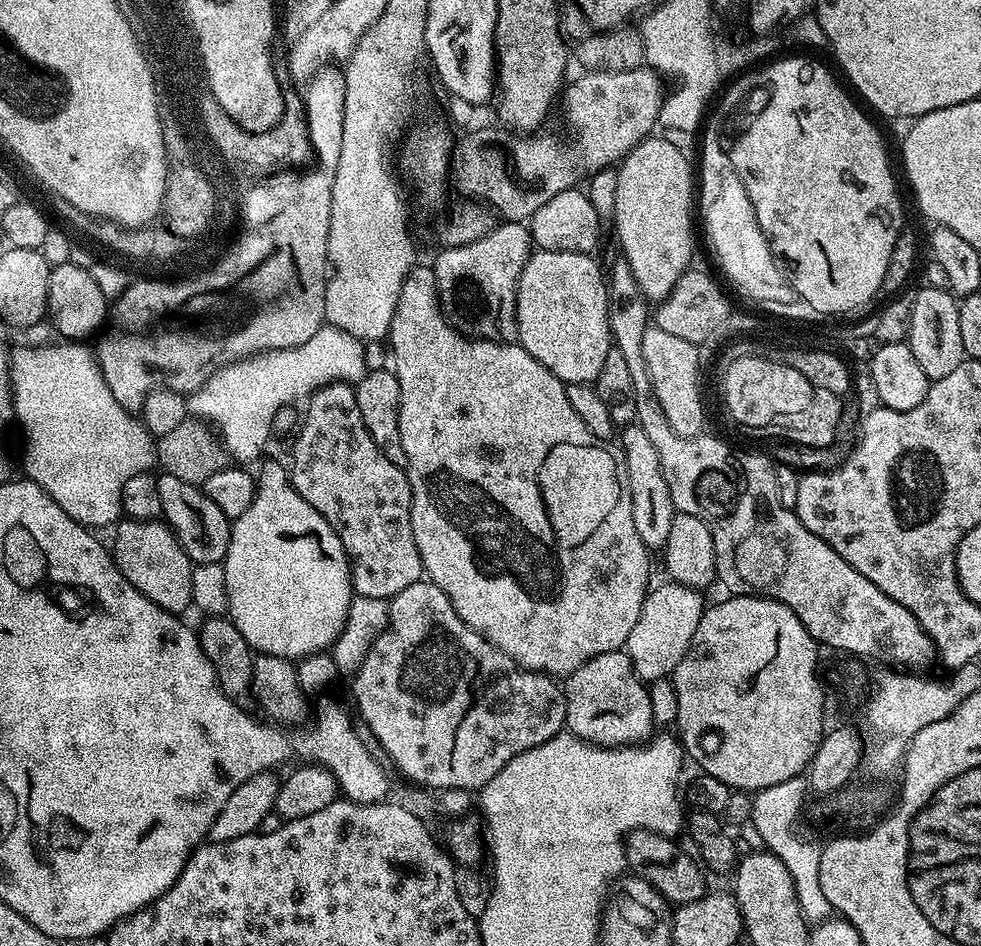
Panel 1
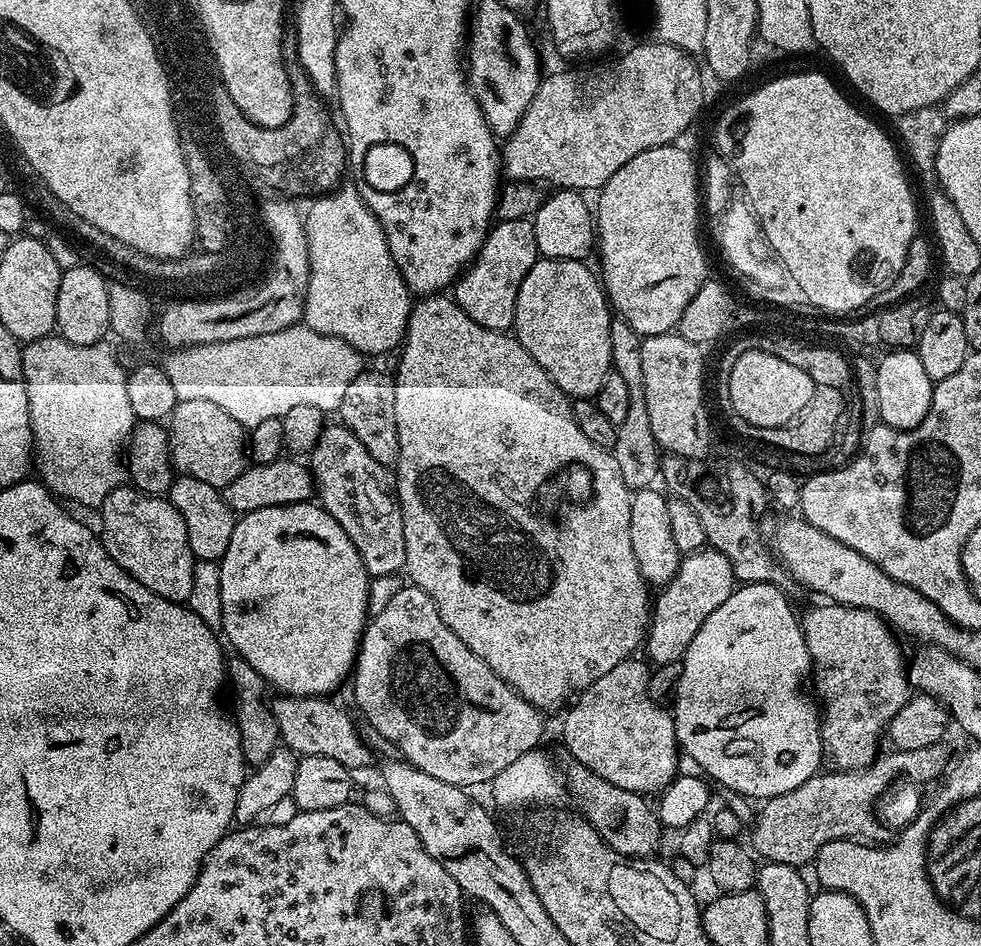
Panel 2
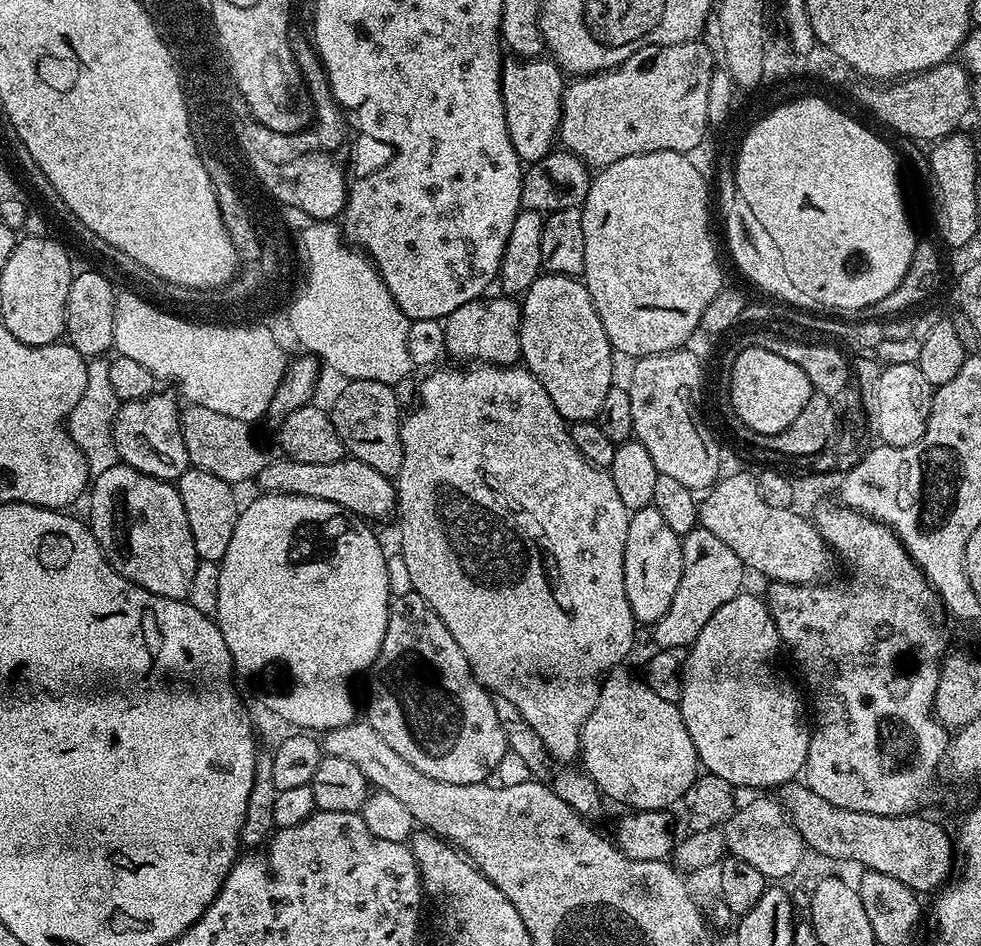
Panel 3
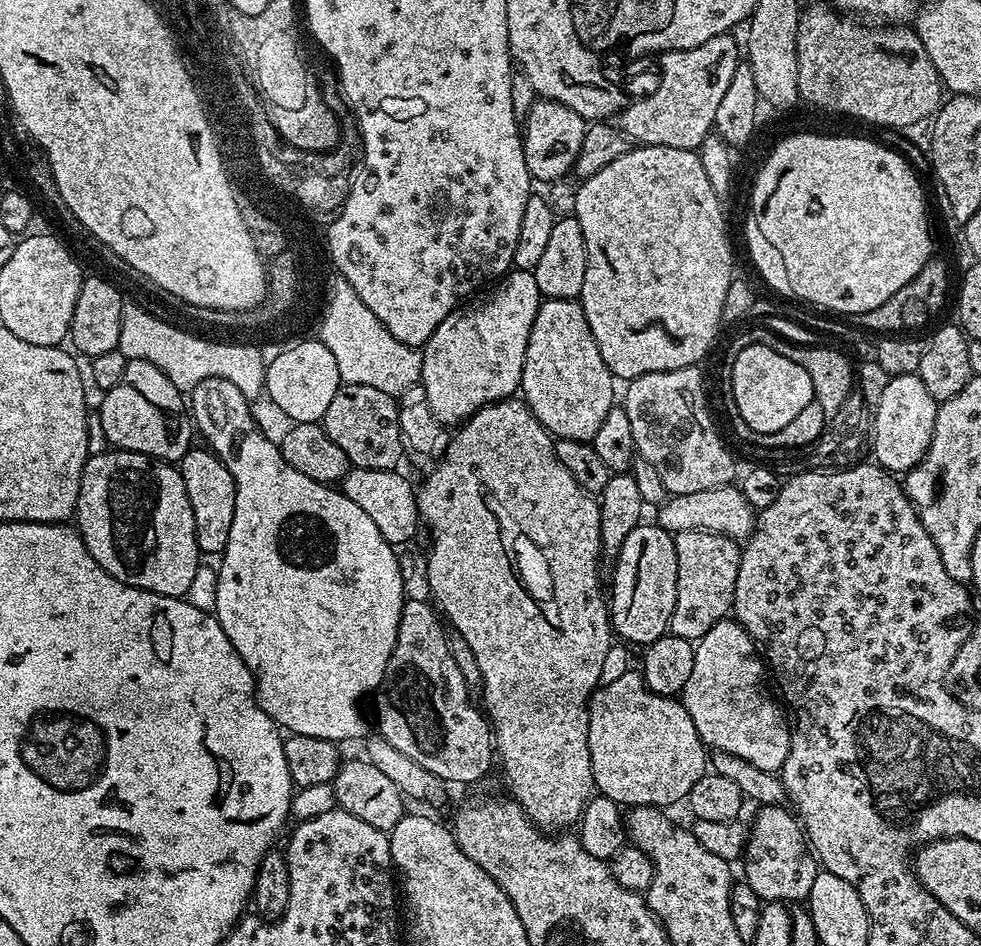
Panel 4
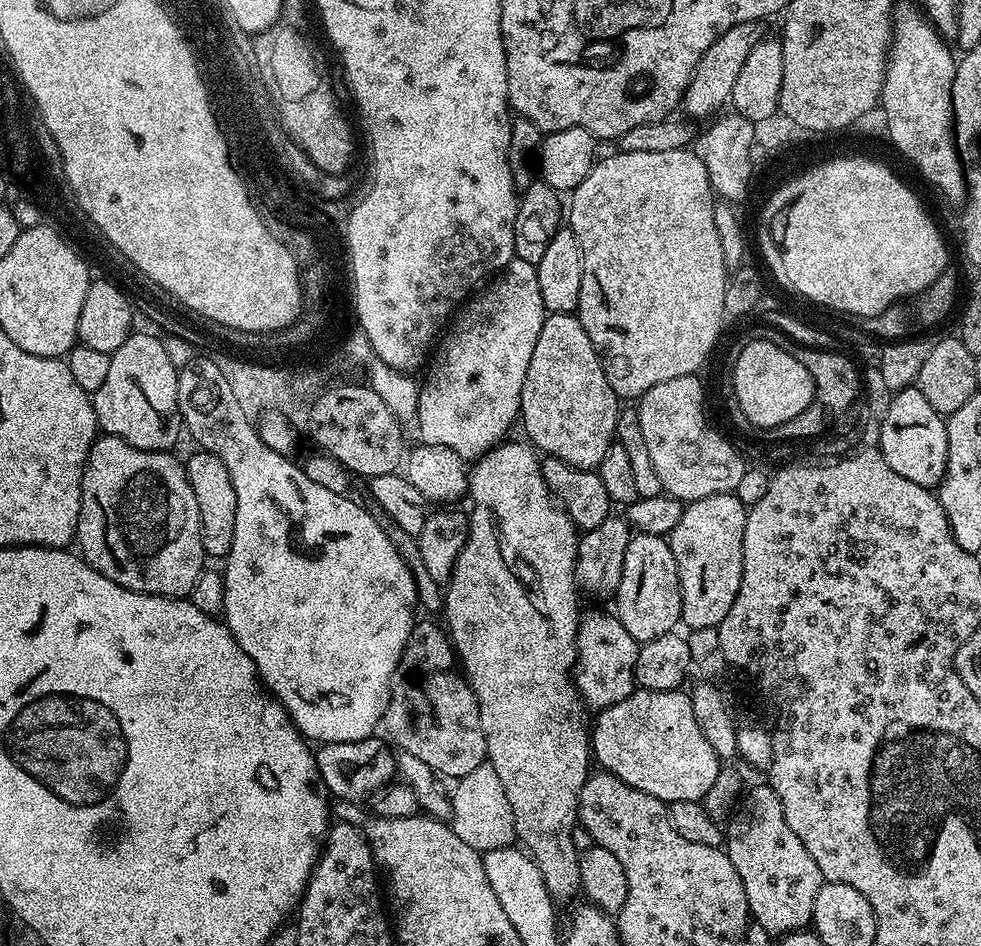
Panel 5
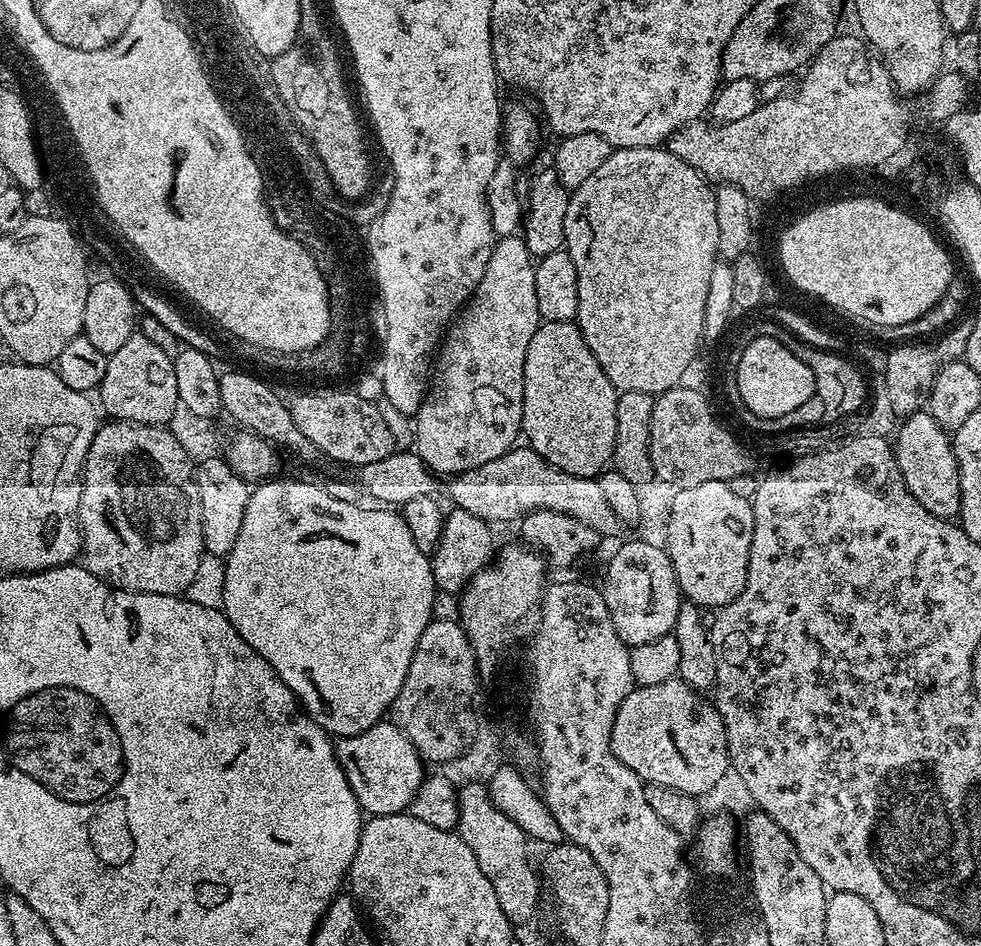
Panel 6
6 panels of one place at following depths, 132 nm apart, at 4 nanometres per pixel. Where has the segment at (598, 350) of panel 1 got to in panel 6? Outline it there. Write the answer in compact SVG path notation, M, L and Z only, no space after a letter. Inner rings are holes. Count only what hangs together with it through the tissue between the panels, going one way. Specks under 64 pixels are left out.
M572 322L541 323L530 338L524 367L524 422L527 447L555 468L575 476L599 477L609 467L618 426L617 390Z

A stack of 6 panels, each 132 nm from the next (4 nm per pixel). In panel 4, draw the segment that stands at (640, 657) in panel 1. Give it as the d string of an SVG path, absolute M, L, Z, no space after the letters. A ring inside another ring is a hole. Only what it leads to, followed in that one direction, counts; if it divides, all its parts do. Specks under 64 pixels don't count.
M677 532L675 538L678 594L670 632L673 636L695 642L732 612L742 548L737 541L718 532Z

